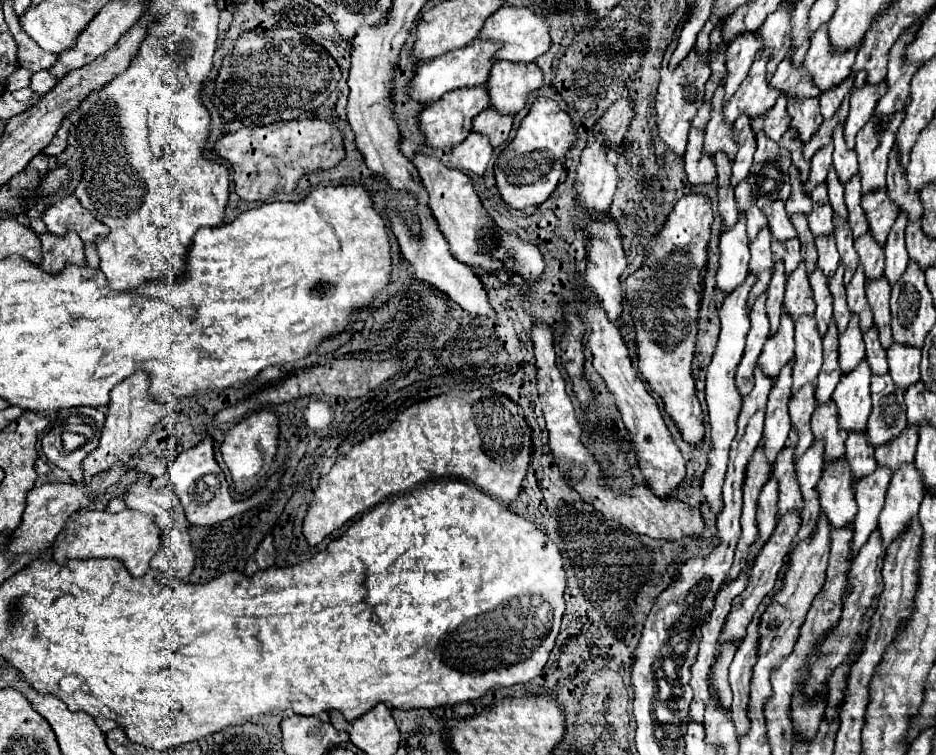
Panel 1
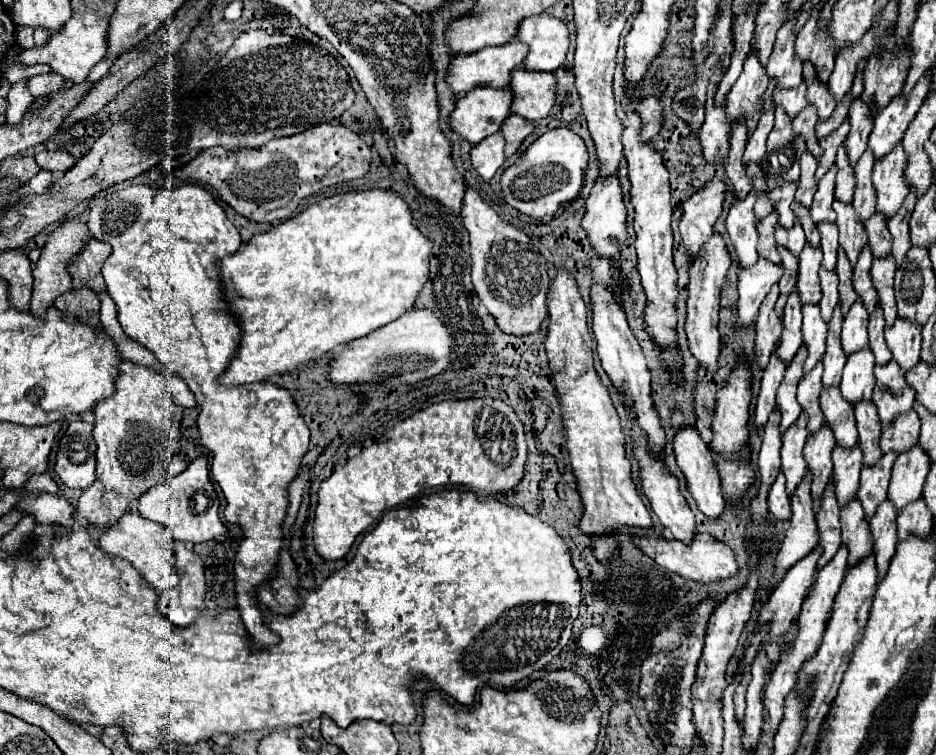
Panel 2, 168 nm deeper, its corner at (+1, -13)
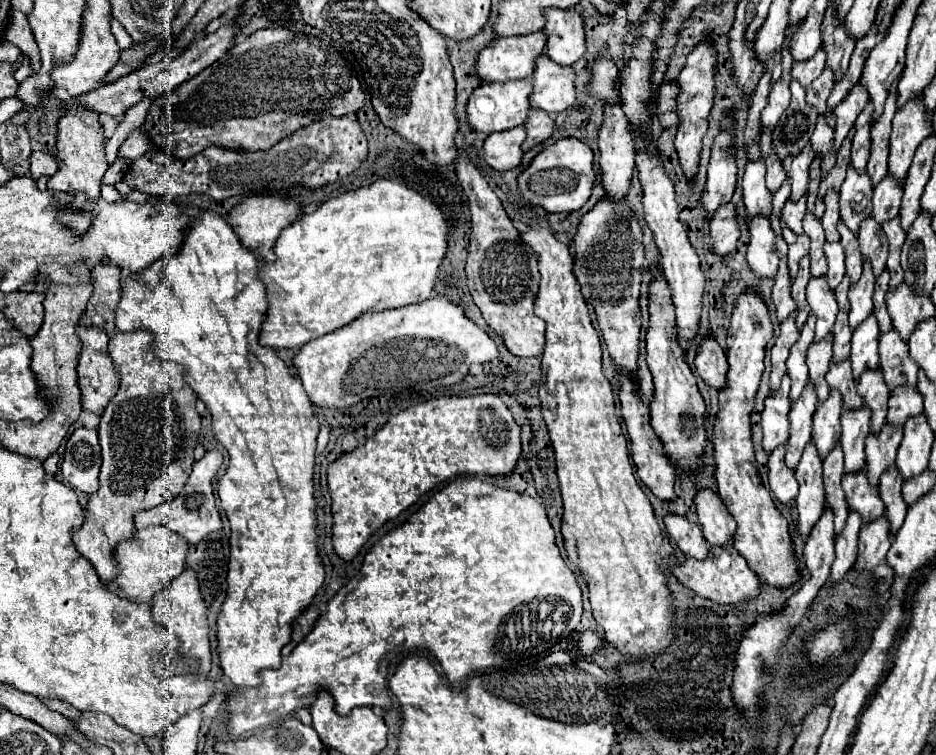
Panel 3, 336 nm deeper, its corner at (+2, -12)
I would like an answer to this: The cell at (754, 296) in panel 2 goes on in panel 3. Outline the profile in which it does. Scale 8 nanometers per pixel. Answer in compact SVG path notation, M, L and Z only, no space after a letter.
M755 215L749 223L751 243L747 251L749 267L757 277L775 277L781 257L787 255L787 243L779 237L769 223L769 217Z

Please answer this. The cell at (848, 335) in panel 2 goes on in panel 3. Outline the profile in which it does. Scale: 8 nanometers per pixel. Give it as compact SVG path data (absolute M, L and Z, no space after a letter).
M869 261L863 265L863 275L857 283L849 289L849 301L851 301L851 313L849 313L849 325L855 329L869 313L873 313L873 287L875 287L875 275Z

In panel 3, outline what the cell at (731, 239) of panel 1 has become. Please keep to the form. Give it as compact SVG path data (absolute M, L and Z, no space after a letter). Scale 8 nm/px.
M749 161L743 177L743 199L747 207L747 221L751 221L757 213L771 213L773 193L765 185L765 161Z

